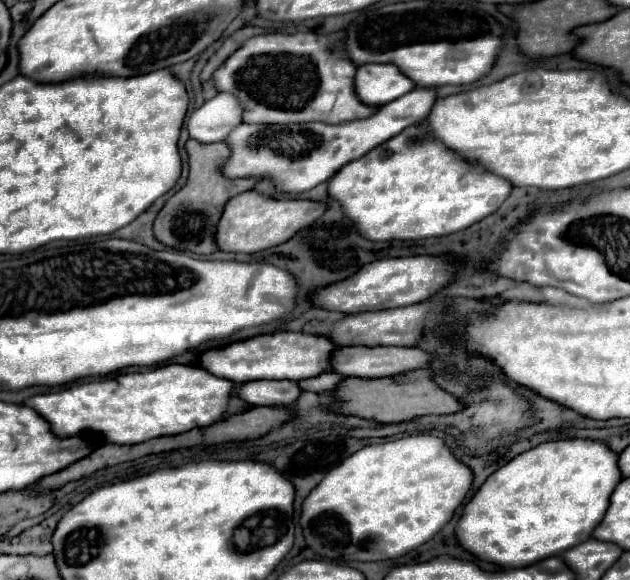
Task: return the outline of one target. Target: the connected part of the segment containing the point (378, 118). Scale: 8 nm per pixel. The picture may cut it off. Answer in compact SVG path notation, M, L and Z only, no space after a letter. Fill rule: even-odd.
M415 88L409 94L387 102L379 106L369 118L365 120L349 120L349 122L339 122L339 124L325 124L325 122L305 122L305 124L247 124L241 122L237 124L231 134L225 138L225 144L229 146L231 154L229 158L221 164L221 174L225 178L265 178L275 184L279 192L285 194L301 194L311 188L315 188L321 182L327 182L339 168L345 164L365 156L369 150L377 148L379 144L387 142L389 138L397 136L403 132L407 126L419 124L427 114L429 108L433 106L433 100L437 100L435 90L429 88Z

